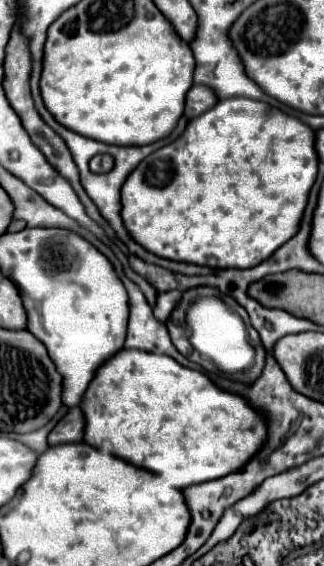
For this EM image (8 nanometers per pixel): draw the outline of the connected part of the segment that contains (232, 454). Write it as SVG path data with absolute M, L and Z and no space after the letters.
M122 349L106 361L86 389L80 407L86 415L86 443L94 449L118 455L136 467L168 477L178 489L222 479L224 475L240 471L268 439L268 423L264 415L250 407L244 397L216 387L206 375L182 367L172 357L138 349Z

